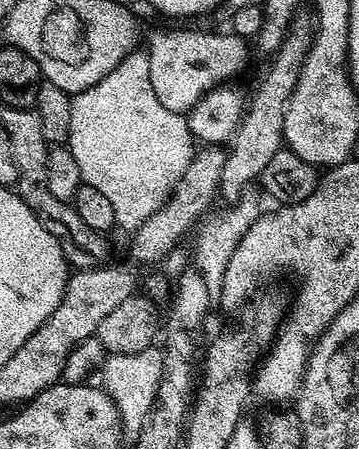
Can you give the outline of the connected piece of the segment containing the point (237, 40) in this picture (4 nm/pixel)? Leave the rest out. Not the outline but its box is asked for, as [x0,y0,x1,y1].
[150,29,250,114]

